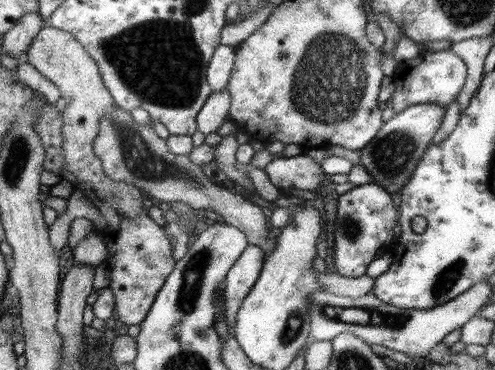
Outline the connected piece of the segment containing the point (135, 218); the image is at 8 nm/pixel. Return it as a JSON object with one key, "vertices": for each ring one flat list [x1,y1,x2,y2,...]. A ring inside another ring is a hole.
{"vertices":[[45,25,36,36,34,42,31,42,29,50,24,54,23,60,27,61,37,72,40,72,47,80,55,83,55,86,62,92,62,98,69,101,69,105,61,110,63,118,63,156,66,160,66,168,79,179,79,183,73,183,73,189,81,189,84,195,90,200,99,212,103,214,107,222,104,229,96,230,103,234,107,248,107,259,109,259,109,270,111,272,109,288,115,294,115,310,123,324,135,326,141,324,147,316,153,301,156,300,156,294,163,286,165,279,171,274,175,266,173,259,173,250,171,242,165,235,164,227,157,225,148,215,148,209,143,207,142,201,147,196,143,191,134,185,125,182,111,180,105,176,102,169,100,158,94,153,93,143,96,134,99,132,99,120,107,114,113,114,117,110,112,94,104,85,99,67,95,60,89,56,85,48,77,42,73,34,63,32,57,27]]}

